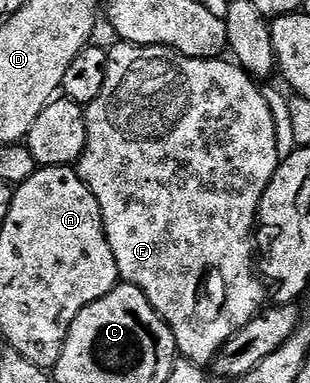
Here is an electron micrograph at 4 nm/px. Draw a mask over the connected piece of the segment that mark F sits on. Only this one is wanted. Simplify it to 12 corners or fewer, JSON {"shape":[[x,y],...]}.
{"shape":[[108,48],[75,170],[209,365],[266,306],[253,76]]}

